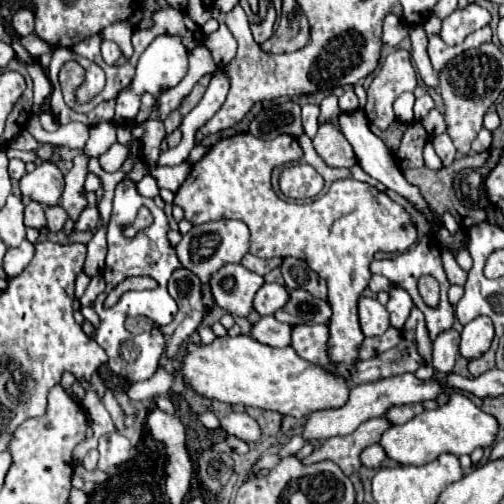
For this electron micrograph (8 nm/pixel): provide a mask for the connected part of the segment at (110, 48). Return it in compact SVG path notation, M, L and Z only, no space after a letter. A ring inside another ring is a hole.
M103 40L101 42L101 54L103 54L103 60L107 64L117 64L117 60L121 58L119 46L115 42L111 42L111 40Z

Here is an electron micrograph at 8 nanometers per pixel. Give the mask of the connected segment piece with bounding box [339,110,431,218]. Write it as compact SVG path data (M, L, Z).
M355 110L355 112L351 112L351 114L341 114L341 116L339 116L339 126L341 126L341 132L345 134L347 142L353 146L353 152L355 152L355 156L357 156L359 166L361 166L371 178L375 178L375 180L379 180L381 184L385 184L389 190L399 192L401 196L409 198L425 216L431 218L431 214L429 214L429 210L427 210L427 204L425 204L425 200L423 200L421 194L419 194L419 188L417 188L417 186L411 186L411 184L403 178L399 166L395 164L395 158L393 158L391 150L383 144L383 140L381 140L379 136L375 136L375 134L369 130L367 116L363 116L363 110Z

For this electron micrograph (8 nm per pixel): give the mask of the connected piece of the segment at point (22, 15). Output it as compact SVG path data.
M19 10L15 16L13 16L13 28L19 36L29 36L35 32L35 18L33 18L33 12L31 10Z

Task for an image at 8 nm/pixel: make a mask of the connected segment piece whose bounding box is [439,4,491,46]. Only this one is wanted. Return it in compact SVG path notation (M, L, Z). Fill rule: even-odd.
M469 4L465 10L457 8L449 18L443 20L443 28L441 28L439 36L449 46L455 46L455 44L461 44L471 32L487 26L489 22L491 22L489 10L485 10L477 4Z

